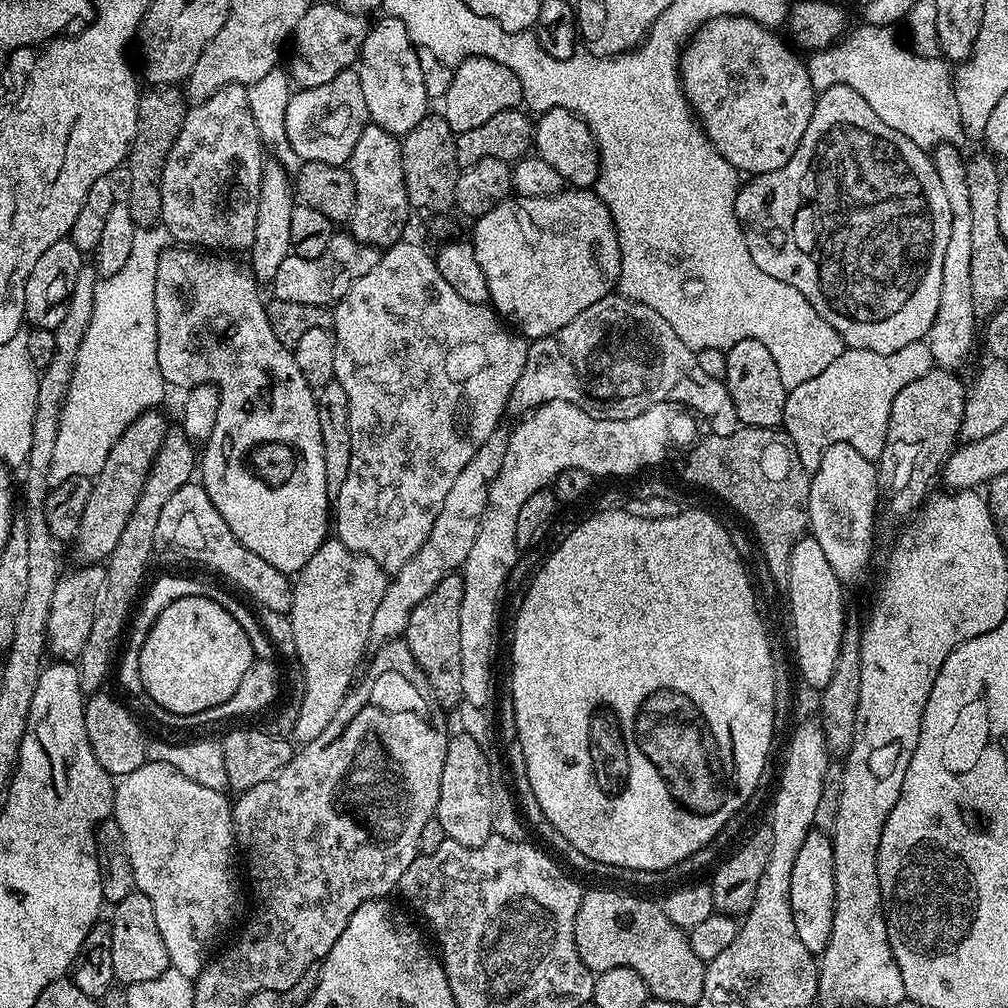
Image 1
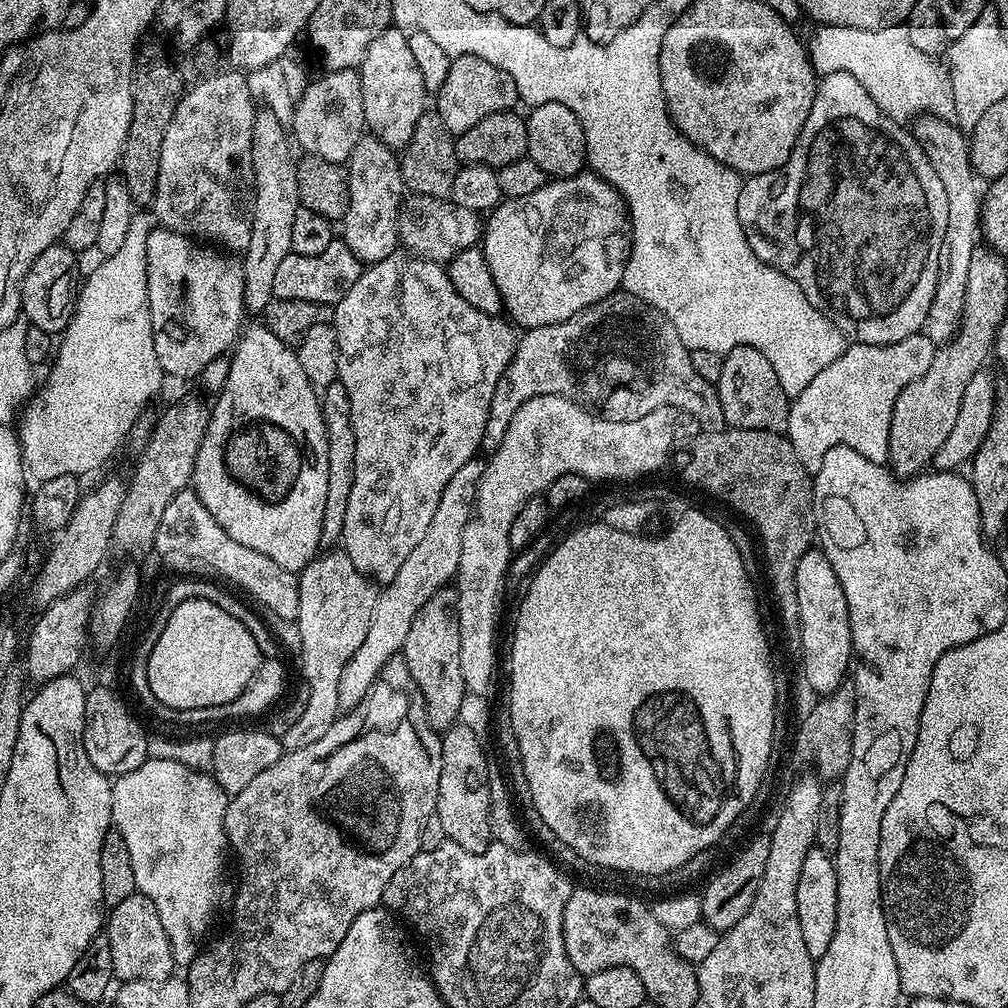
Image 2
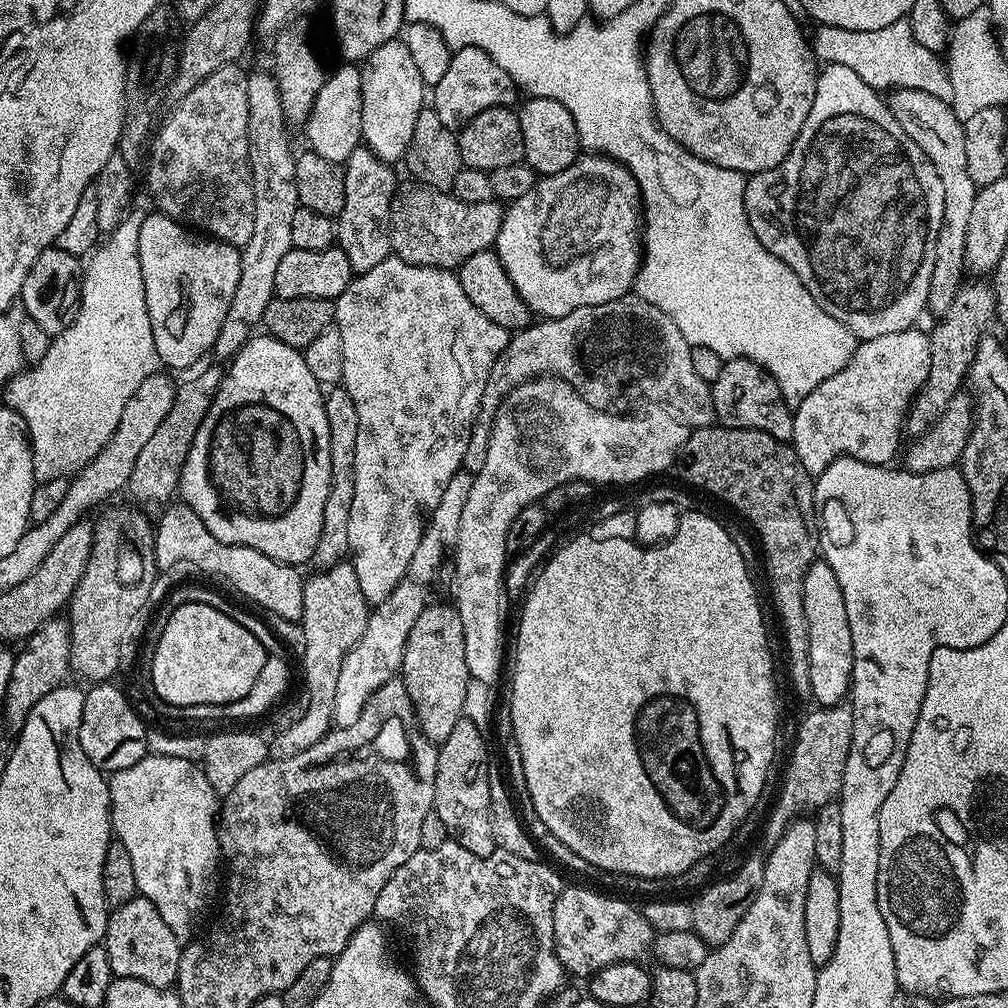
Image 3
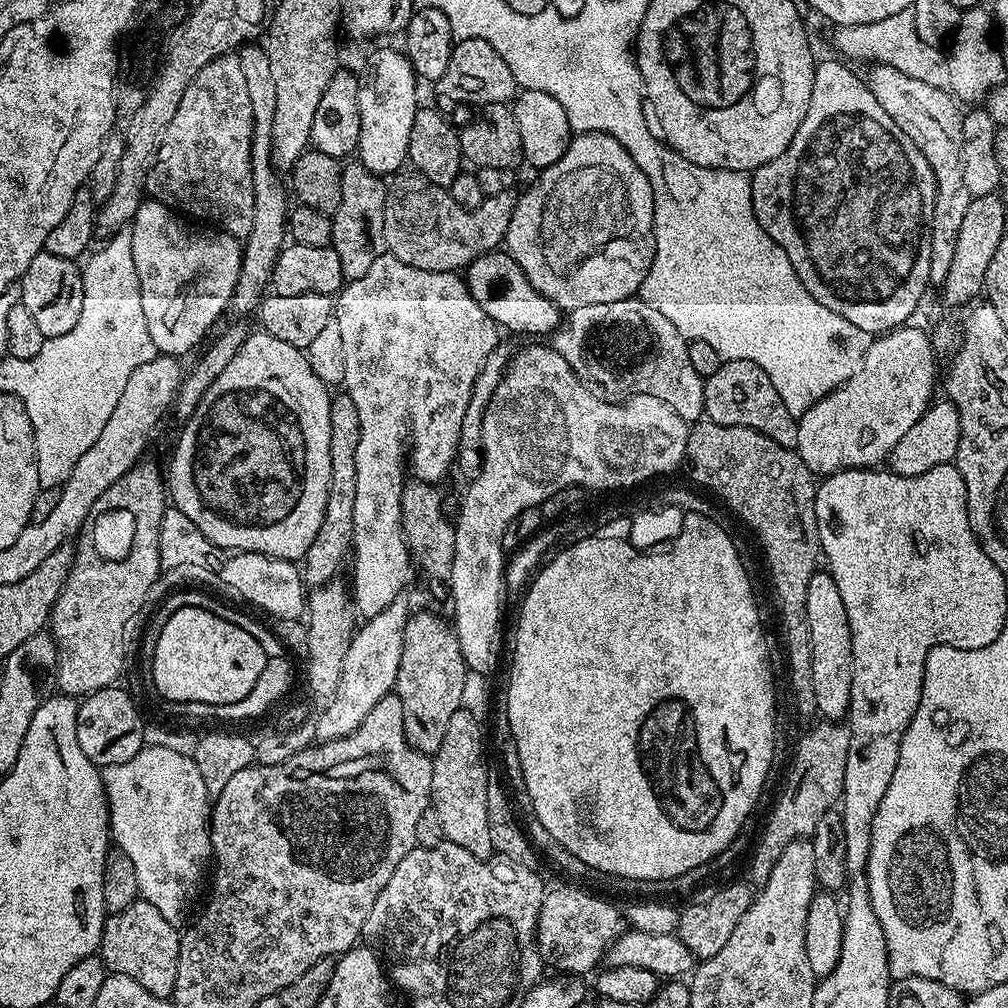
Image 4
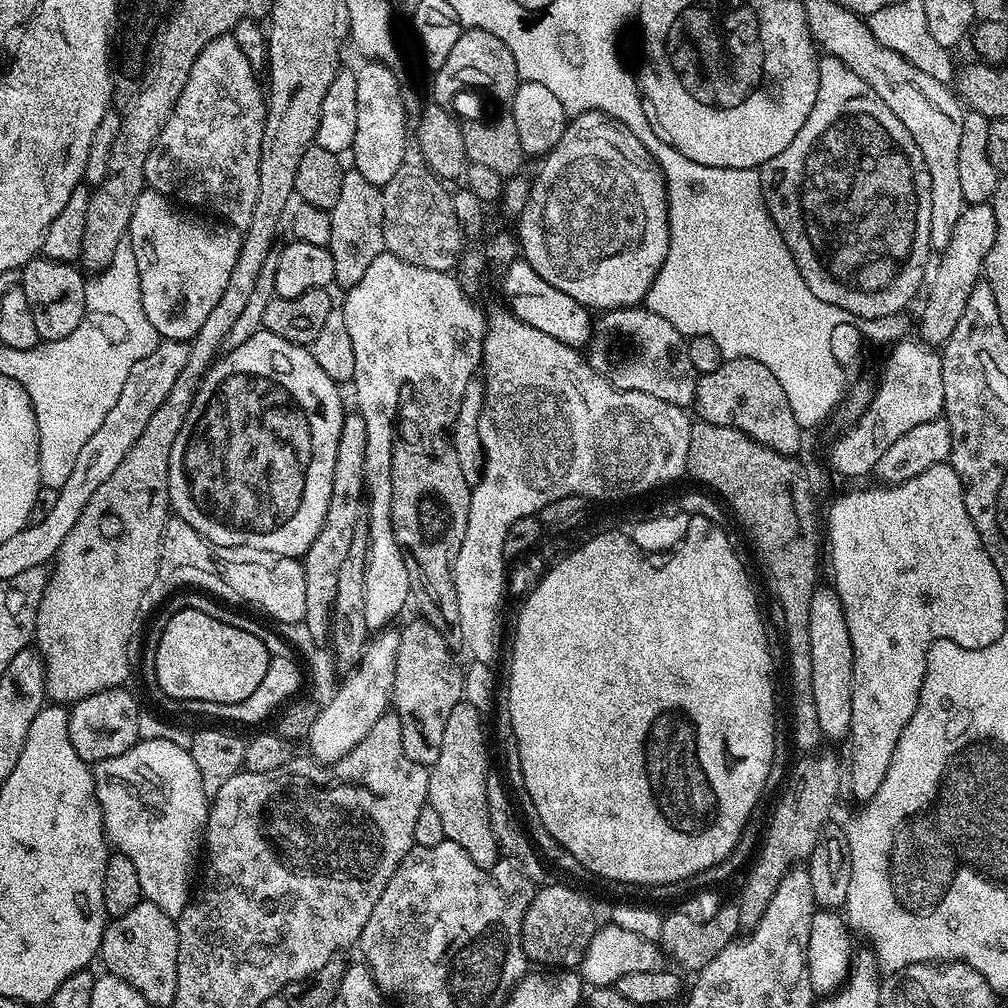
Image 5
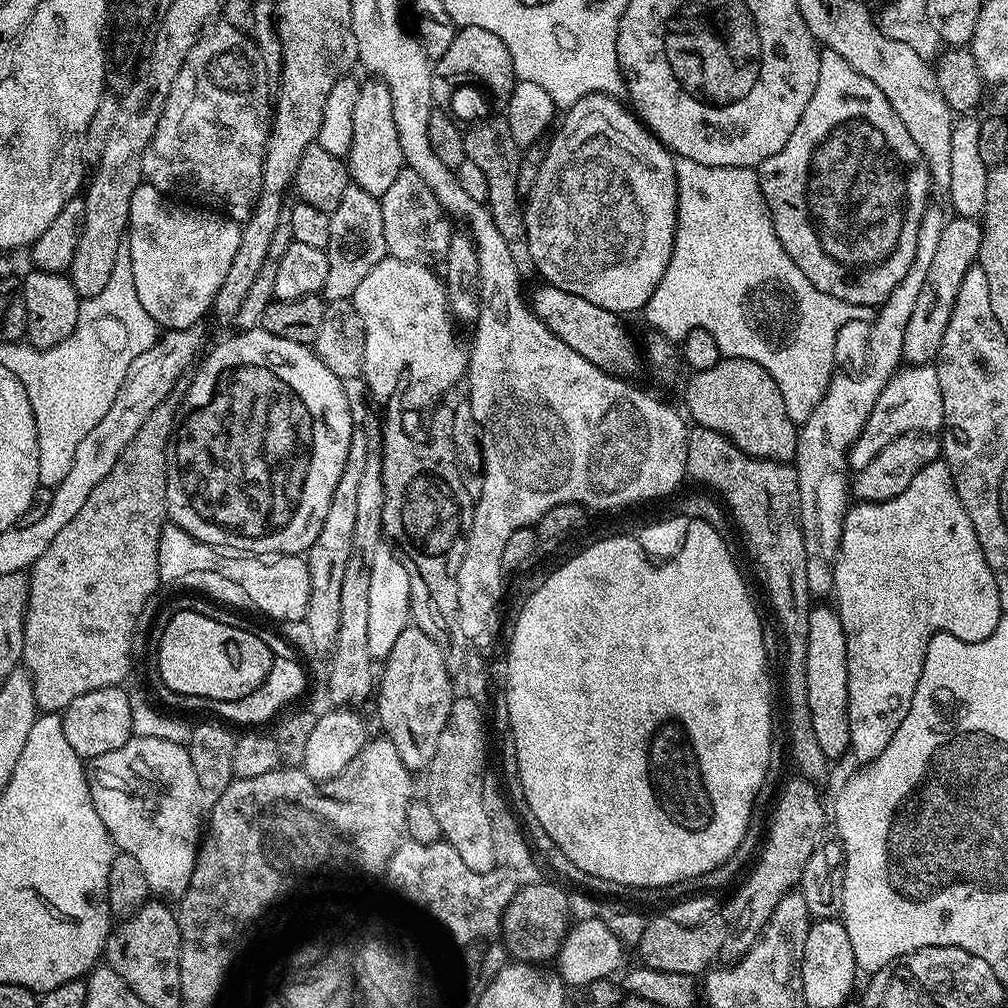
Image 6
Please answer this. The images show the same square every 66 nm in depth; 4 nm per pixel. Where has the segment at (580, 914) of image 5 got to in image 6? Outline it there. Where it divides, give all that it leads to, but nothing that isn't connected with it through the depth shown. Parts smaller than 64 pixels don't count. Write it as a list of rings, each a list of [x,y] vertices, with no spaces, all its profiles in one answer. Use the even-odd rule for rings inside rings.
[[[541,880],[537,884],[524,884],[507,901],[503,914],[505,951],[519,963],[545,963],[559,955],[571,925],[570,902],[567,894],[556,884]]]

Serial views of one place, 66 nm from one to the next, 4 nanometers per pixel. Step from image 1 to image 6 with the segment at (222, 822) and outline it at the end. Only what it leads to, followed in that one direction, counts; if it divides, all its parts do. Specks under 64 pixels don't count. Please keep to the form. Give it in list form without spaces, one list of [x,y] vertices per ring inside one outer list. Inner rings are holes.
[[[133,735],[126,746],[118,746],[118,750],[110,750],[110,754],[87,761],[86,771],[94,810],[98,810],[98,818],[102,818],[102,826],[106,826],[113,844],[142,866],[146,886],[153,897],[179,901],[190,884],[190,874],[194,874],[202,821],[206,816],[206,794],[202,786],[198,786],[198,773],[194,770],[194,762],[190,762],[187,747],[161,738]]]

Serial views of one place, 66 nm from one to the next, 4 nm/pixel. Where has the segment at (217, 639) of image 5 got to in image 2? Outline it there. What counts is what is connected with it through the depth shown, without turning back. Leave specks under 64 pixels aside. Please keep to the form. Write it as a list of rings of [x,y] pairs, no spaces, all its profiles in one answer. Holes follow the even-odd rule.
[[[184,601],[170,614],[162,636],[150,652],[150,690],[159,702],[178,710],[222,706],[246,690],[261,659],[254,635],[233,615],[226,614],[214,602]]]

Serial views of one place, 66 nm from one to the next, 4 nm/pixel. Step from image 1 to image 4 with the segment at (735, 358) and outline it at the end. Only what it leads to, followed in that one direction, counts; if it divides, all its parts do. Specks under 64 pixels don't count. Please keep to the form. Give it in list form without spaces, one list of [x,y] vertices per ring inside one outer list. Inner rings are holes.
[[[725,360],[704,382],[704,416],[722,426],[746,426],[774,438],[778,446],[795,448],[798,442],[798,420],[786,410],[786,402],[774,390],[774,382],[749,360]]]

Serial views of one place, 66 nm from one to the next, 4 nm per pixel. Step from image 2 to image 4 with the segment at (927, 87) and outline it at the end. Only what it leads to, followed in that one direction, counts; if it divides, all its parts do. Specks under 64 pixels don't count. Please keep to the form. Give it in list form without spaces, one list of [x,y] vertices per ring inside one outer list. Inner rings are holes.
[[[912,8],[900,10],[893,17],[882,18],[881,22],[859,24],[854,27],[841,25],[833,32],[832,40],[837,50],[854,59],[870,60],[872,64],[888,65],[899,72],[909,74],[920,82],[950,90],[950,66],[947,53],[935,44],[928,44],[918,37]]]

